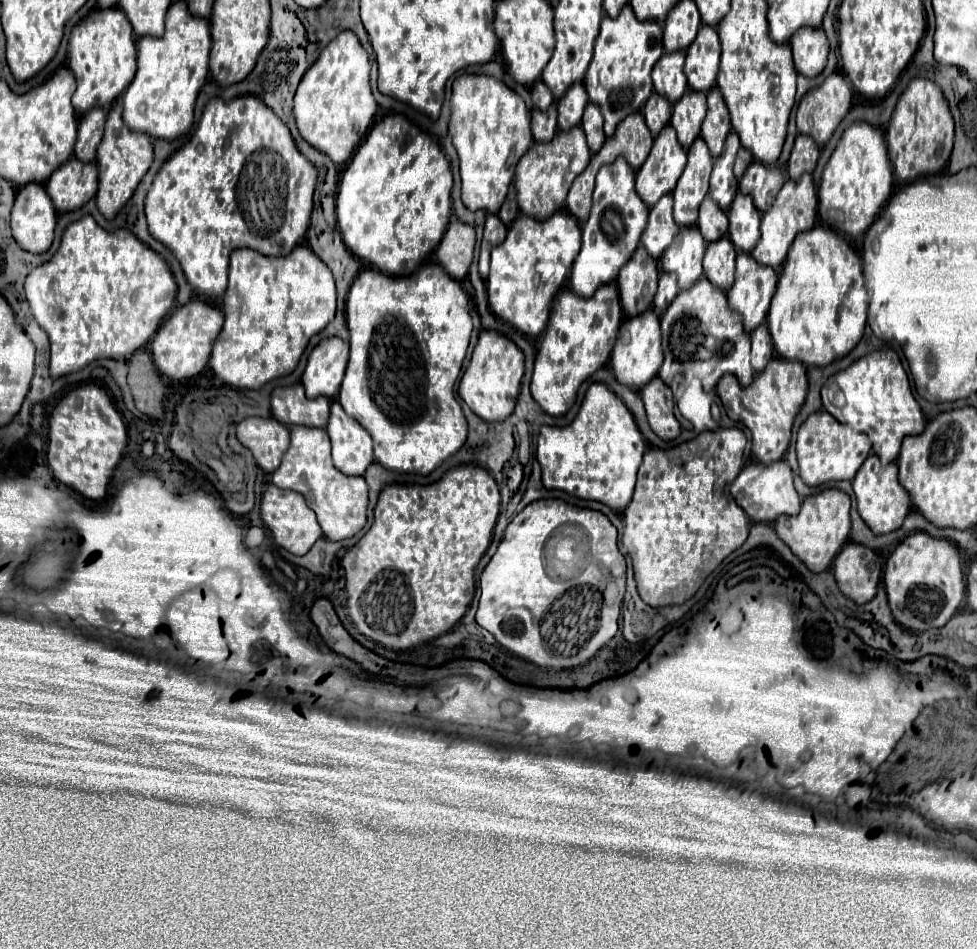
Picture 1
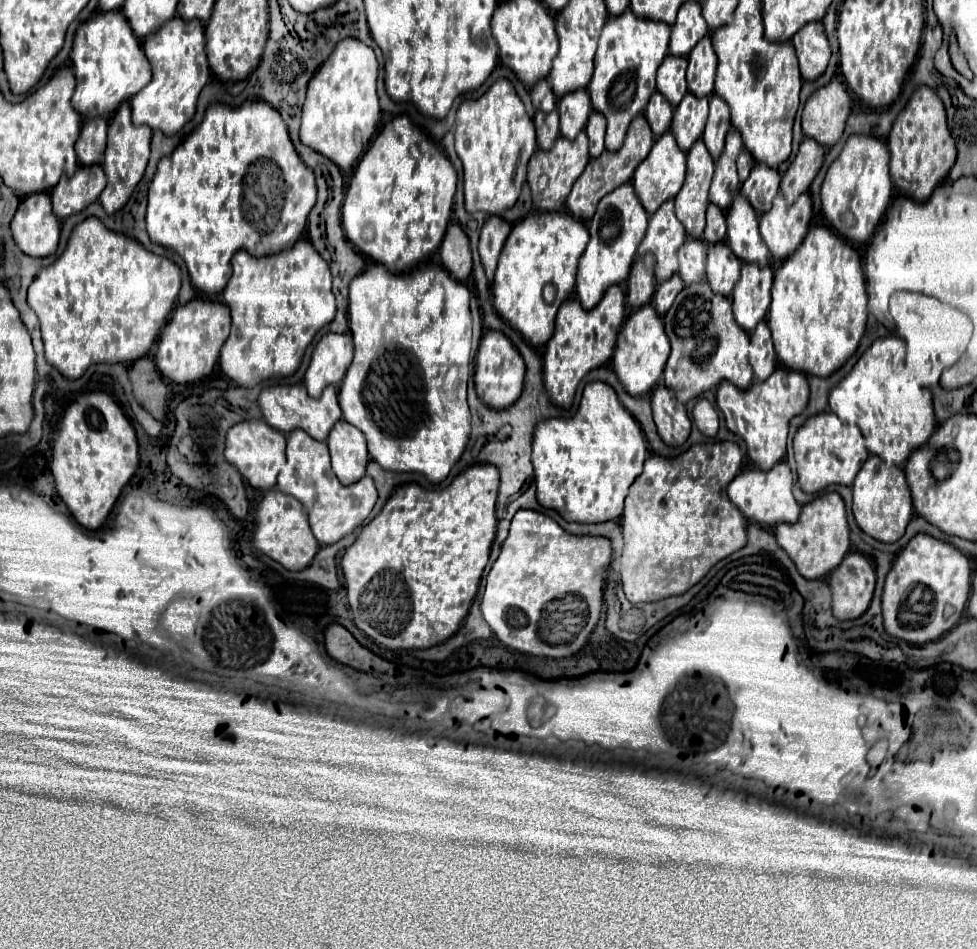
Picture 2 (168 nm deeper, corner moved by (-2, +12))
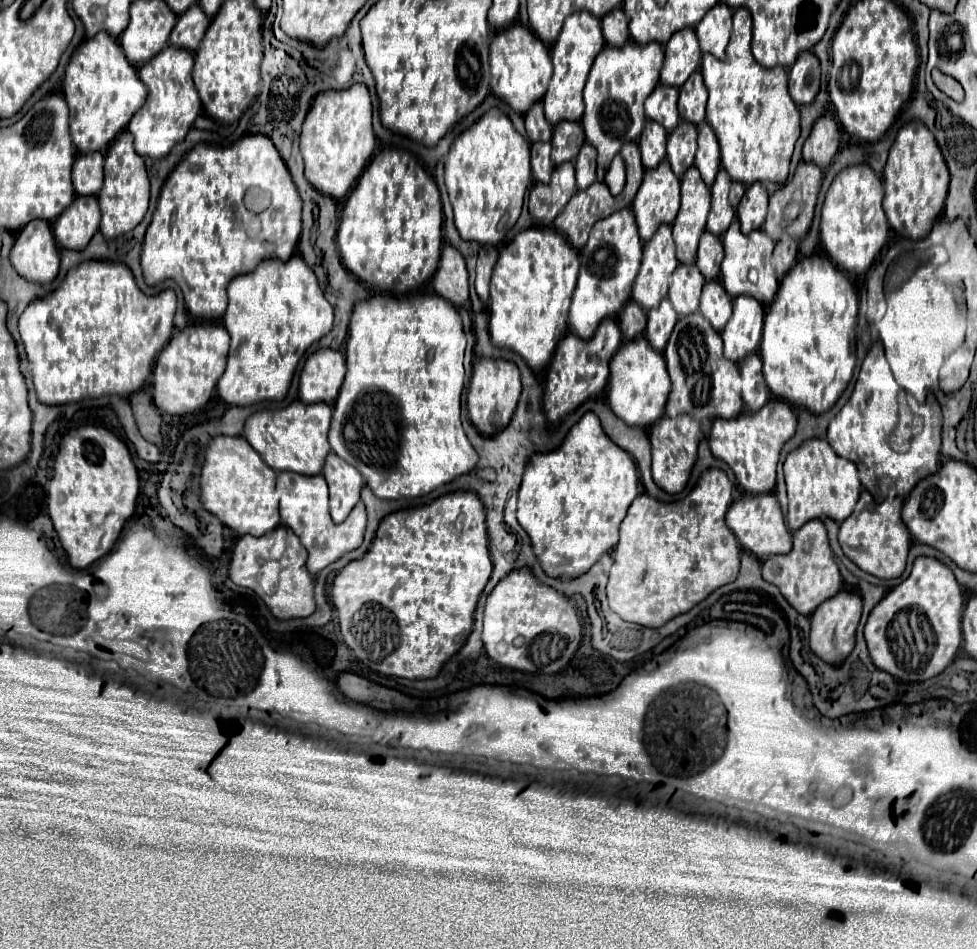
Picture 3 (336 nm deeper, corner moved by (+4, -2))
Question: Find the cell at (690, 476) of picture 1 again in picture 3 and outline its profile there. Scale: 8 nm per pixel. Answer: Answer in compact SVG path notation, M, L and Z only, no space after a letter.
M707 469L701 473L695 487L685 499L665 503L647 493L639 493L631 503L621 529L619 543L613 553L613 567L607 583L609 607L629 623L643 627L661 627L669 619L687 613L693 605L703 601L717 587L735 581L741 563L741 545L725 523L725 511L731 505L733 483L721 469Z

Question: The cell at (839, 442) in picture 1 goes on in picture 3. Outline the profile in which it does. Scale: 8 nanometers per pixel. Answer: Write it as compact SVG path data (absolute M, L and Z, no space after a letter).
M809 439L799 449L791 451L783 465L785 471L785 483L787 483L787 495L789 495L789 511L787 511L787 523L789 529L795 531L809 519L823 519L831 517L835 521L843 521L851 515L859 493L863 491L863 485L857 475L857 465L849 463L849 459L837 457L833 447L829 447L829 441L825 439Z

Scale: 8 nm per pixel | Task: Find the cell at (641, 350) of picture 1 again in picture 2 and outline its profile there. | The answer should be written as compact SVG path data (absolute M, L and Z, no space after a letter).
M645 305L643 309L637 309L631 313L617 337L617 347L613 353L613 371L617 373L619 381L627 389L629 395L641 397L649 395L663 379L663 369L669 357L669 337L665 335L663 321L655 313L653 305Z

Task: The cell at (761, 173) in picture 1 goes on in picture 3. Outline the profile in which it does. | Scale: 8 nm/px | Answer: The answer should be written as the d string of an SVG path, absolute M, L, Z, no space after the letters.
M753 183L747 187L737 207L737 217L745 233L763 227L765 217L767 217L767 201L769 201L769 195L761 183Z

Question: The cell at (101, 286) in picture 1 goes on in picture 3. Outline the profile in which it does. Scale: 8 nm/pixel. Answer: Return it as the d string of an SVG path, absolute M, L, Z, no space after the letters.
M87 259L69 269L63 283L43 299L29 303L19 319L19 333L33 365L33 383L39 401L57 405L113 393L127 397L141 389L157 353L171 339L175 303L177 295L173 289L165 289L159 295L145 295L137 287L131 269L123 263Z

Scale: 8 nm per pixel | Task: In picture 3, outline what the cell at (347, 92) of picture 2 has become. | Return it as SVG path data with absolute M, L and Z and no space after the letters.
M355 83L341 91L325 91L313 99L313 107L307 111L299 143L305 161L305 177L317 191L339 199L345 197L355 185L375 149L371 117L373 103L365 83Z

